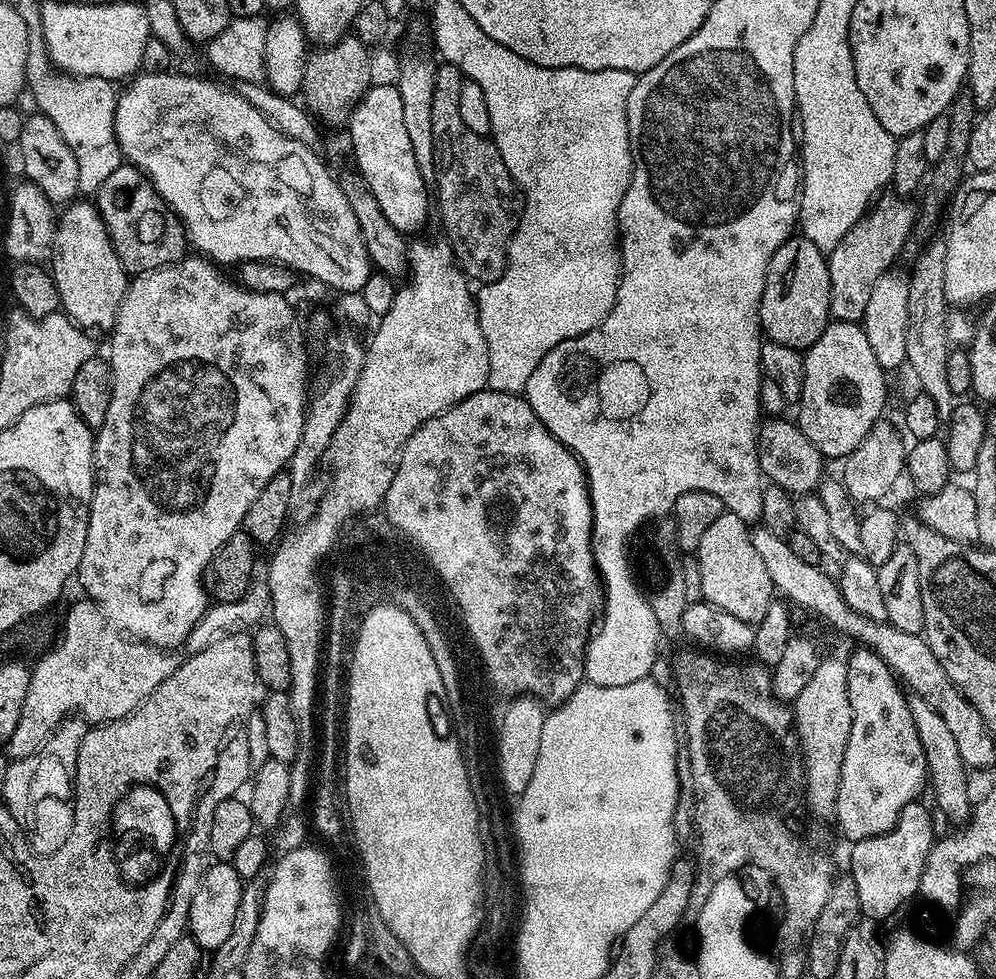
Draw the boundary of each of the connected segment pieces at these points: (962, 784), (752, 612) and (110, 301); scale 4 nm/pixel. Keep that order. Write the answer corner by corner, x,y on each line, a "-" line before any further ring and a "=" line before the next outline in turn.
908,696
908,709
910,718
914,718
914,730
918,730
918,738
922,742
922,754
926,754
926,766
928,767
928,779
942,808
942,813
951,822
967,821
972,815
974,796
968,793
969,769
962,762
962,754
958,754
958,745
952,731
946,727
946,722
938,715
938,710
930,706
921,696
=
724,511
702,534
695,553
698,566
702,570
702,594
707,603
742,618
742,622
755,626
766,614
774,599
774,589
770,574
762,563
758,550
754,550
752,528
738,514
=
77,199
59,213
56,222
56,242
50,256
50,271
58,286
60,308
65,316
69,316
75,324
79,324
85,330
93,330
92,328
110,330
116,325
116,312
128,289
130,276
120,265
120,259
114,250
104,220
100,217
100,211
95,203
88,201
87,204
83,199

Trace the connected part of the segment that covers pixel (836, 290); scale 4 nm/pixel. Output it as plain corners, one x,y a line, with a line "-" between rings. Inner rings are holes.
899,194
881,195
857,224
827,253
830,274
830,317
842,322
863,321
870,290
900,256
908,235
914,232
914,210

